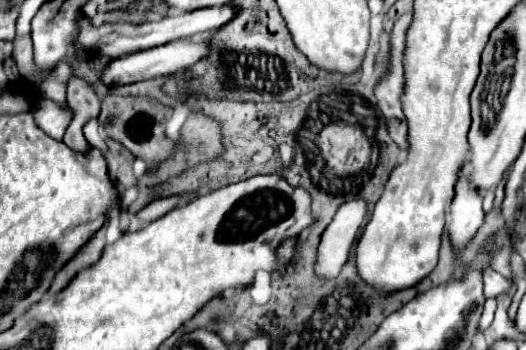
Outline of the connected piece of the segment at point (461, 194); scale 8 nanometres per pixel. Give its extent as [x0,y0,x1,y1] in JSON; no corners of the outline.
[449,174,483,254]

